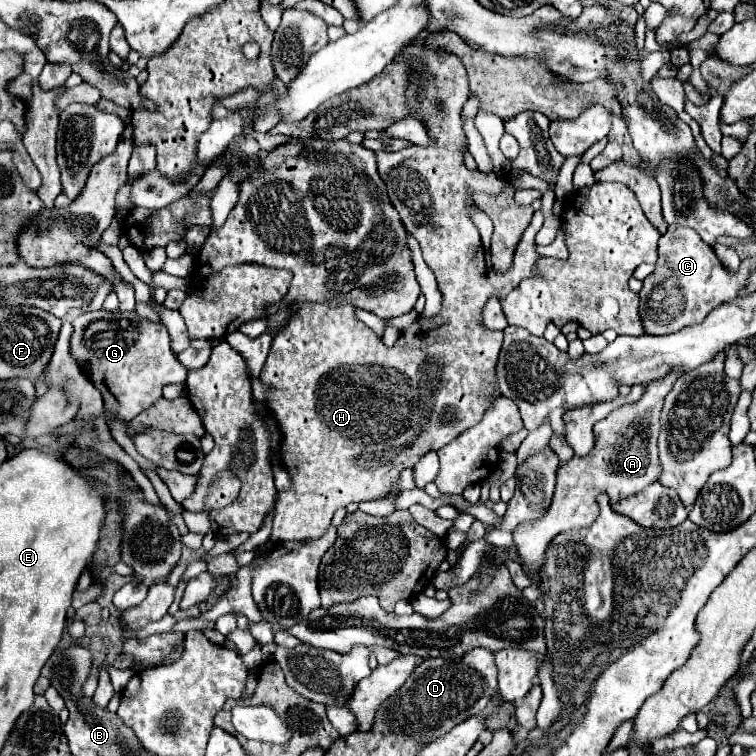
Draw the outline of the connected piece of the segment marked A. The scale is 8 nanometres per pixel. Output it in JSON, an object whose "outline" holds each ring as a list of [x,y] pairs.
{"outline":[[[673,368],[663,378],[647,382],[643,396],[633,402],[613,410],[607,418],[595,422],[595,448],[587,456],[573,456],[569,462],[561,462],[557,470],[557,486],[547,514],[535,522],[521,522],[513,532],[513,546],[521,560],[525,574],[531,578],[535,586],[541,584],[541,568],[545,564],[547,544],[565,530],[575,530],[589,526],[599,508],[595,504],[595,496],[599,492],[607,494],[611,500],[621,500],[623,496],[631,496],[631,492],[643,490],[647,484],[653,484],[659,478],[659,454],[657,454],[657,436],[659,436],[659,414],[663,408],[663,400],[683,374],[683,368]]]}

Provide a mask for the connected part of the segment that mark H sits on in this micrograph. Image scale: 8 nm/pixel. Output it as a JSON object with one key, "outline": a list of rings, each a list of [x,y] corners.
{"outline":[[[419,36],[415,38],[415,42],[411,42],[407,48],[401,50],[401,54],[395,56],[395,62],[401,62],[401,58],[407,62],[411,74],[409,74],[409,88],[405,92],[405,102],[409,104],[409,109],[416,114],[416,118],[424,124],[427,136],[431,140],[429,146],[407,146],[399,152],[381,152],[377,154],[377,164],[379,164],[379,176],[381,180],[385,182],[387,186],[387,194],[391,198],[391,204],[395,206],[395,210],[399,212],[403,224],[405,224],[405,230],[421,244],[421,250],[423,250],[423,258],[427,262],[427,266],[433,270],[435,278],[437,278],[437,286],[439,286],[439,292],[443,296],[443,302],[441,302],[441,312],[431,316],[429,320],[435,324],[435,328],[429,328],[429,330],[423,330],[423,320],[425,316],[419,316],[417,322],[413,322],[409,328],[405,328],[395,346],[393,348],[385,348],[385,344],[379,340],[379,336],[375,332],[369,332],[369,328],[359,322],[355,316],[353,316],[353,310],[355,306],[351,304],[343,304],[343,306],[331,306],[331,304],[305,304],[299,312],[295,312],[293,320],[275,336],[273,340],[273,346],[269,350],[269,356],[265,360],[265,366],[261,368],[261,384],[265,384],[269,388],[267,392],[267,406],[271,408],[279,428],[281,428],[281,448],[279,448],[279,456],[281,456],[281,462],[283,462],[283,468],[287,470],[287,474],[291,476],[291,486],[289,490],[281,490],[279,496],[277,496],[277,502],[275,502],[275,518],[273,518],[273,532],[271,532],[271,540],[277,542],[277,540],[315,540],[319,536],[323,536],[323,532],[327,530],[327,526],[331,524],[331,518],[335,514],[337,508],[343,508],[351,502],[365,502],[365,500],[375,500],[379,496],[385,496],[387,492],[393,490],[393,480],[399,476],[399,472],[403,468],[413,468],[423,454],[431,452],[431,450],[439,450],[443,448],[445,444],[449,444],[451,440],[455,440],[461,432],[465,432],[467,428],[475,426],[485,410],[491,406],[491,400],[499,398],[501,392],[493,386],[495,384],[495,366],[497,366],[497,358],[499,358],[499,350],[501,350],[501,342],[503,342],[503,332],[501,330],[489,330],[483,326],[483,320],[481,320],[481,312],[485,308],[485,304],[489,302],[489,298],[497,298],[497,300],[503,300],[523,278],[531,276],[533,268],[535,268],[535,260],[539,258],[539,254],[535,252],[535,234],[541,230],[543,226],[543,212],[537,210],[537,220],[531,220],[531,224],[527,226],[527,230],[523,232],[517,248],[515,248],[515,256],[513,256],[513,264],[507,268],[506,273],[500,273],[495,271],[493,268],[487,268],[485,263],[485,249],[481,246],[481,238],[477,234],[477,228],[473,226],[473,222],[469,220],[469,202],[471,202],[471,196],[469,196],[469,190],[477,190],[477,192],[487,192],[487,194],[495,194],[495,192],[501,192],[501,188],[505,186],[505,176],[497,174],[497,172],[481,172],[471,171],[465,168],[463,163],[464,153],[467,150],[467,138],[463,134],[461,110],[463,110],[463,104],[467,102],[469,98],[469,82],[467,82],[467,72],[463,68],[463,62],[455,56],[455,54],[447,54],[447,52],[439,52],[431,46],[425,44],[425,36]]]}

